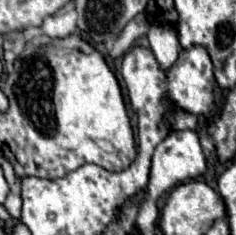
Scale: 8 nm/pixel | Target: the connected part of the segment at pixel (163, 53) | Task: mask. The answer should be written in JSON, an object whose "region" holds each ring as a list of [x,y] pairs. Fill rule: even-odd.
{"region":[[[152,24],[148,30],[148,40],[150,48],[160,62],[162,68],[170,68],[180,52],[180,42],[178,42],[178,32],[174,26],[162,26],[162,24]]]}

